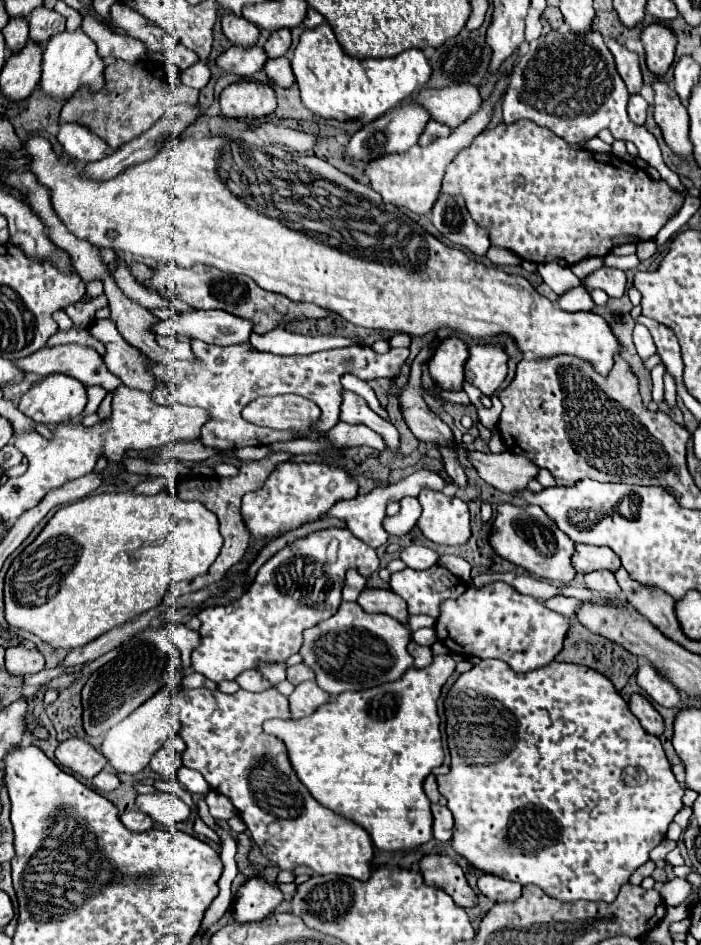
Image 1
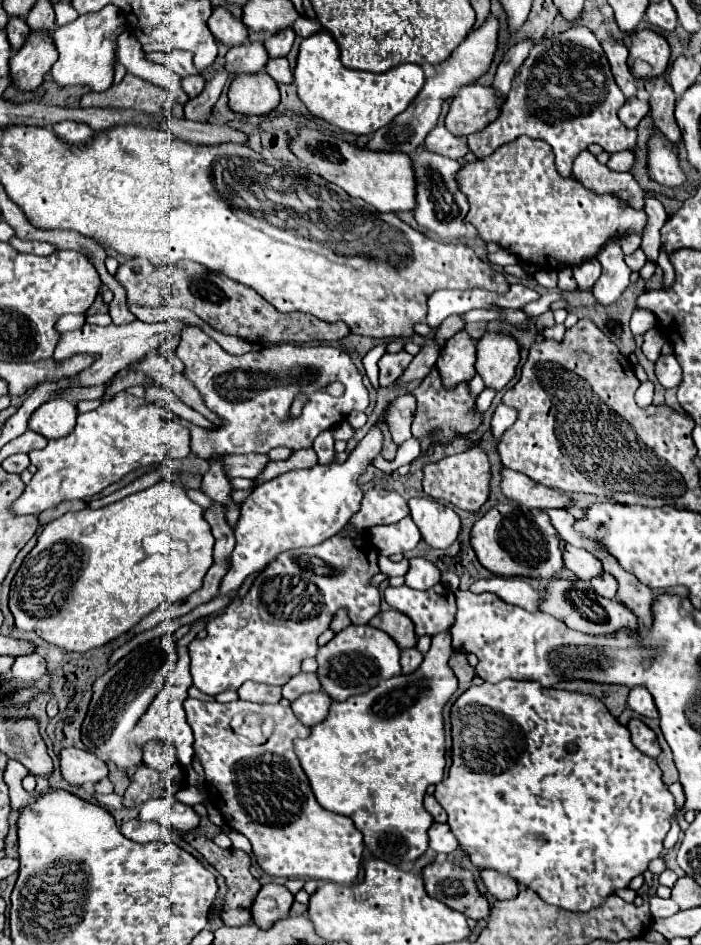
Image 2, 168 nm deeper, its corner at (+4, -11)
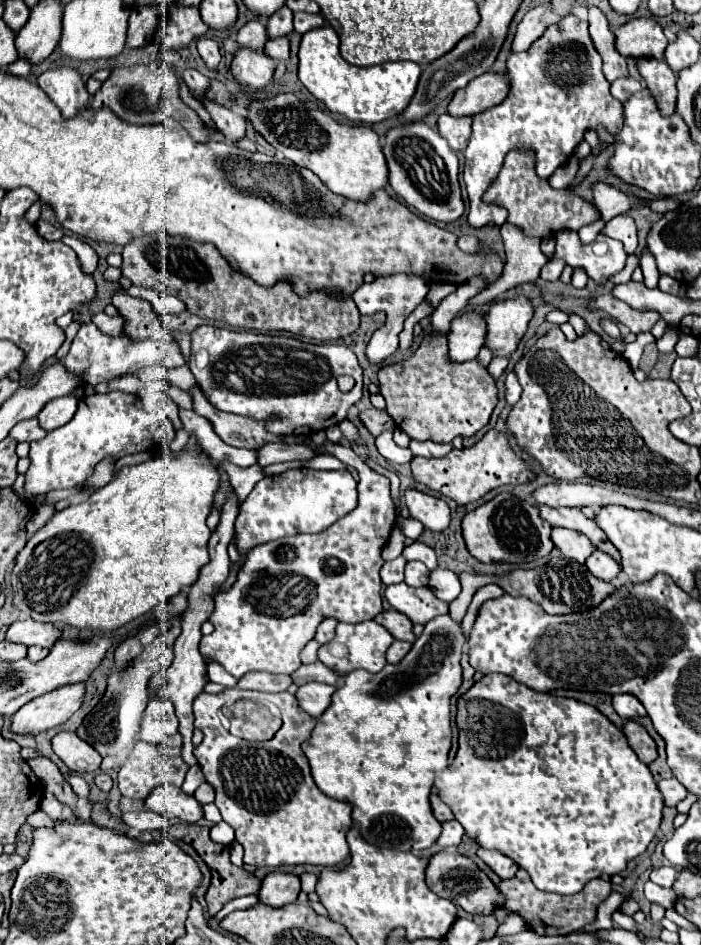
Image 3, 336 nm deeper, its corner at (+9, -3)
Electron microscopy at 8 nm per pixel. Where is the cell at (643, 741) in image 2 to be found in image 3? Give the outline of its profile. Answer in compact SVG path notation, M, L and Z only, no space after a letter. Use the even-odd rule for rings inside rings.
M629 721L625 723L623 727L623 733L627 737L627 743L629 747L637 753L637 757L643 761L643 763L653 763L657 759L657 747L655 747L655 741L651 739L651 735L645 731L643 725L639 725L637 721Z

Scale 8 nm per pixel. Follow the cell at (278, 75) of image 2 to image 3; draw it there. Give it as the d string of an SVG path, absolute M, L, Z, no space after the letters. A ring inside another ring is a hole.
M277 37L269 39L265 43L265 53L275 61L287 61L289 59L289 37Z

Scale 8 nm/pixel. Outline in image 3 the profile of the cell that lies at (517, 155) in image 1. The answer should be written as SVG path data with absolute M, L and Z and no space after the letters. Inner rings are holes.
M511 151L505 157L505 165L497 181L493 183L493 187L489 187L489 191L485 193L485 199L507 207L509 211L507 221L513 225L519 225L527 235L533 235L533 237L549 237L561 229L579 231L583 225L599 219L599 211L587 201L583 201L581 197L577 197L573 191L567 191L567 189L555 191L551 189L547 179L537 179L533 171L531 151L515 151L515 153Z

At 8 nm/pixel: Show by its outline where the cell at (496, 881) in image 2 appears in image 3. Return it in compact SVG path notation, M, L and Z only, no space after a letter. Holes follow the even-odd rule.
M479 849L477 851L477 855L501 877L501 879L509 879L511 875L515 875L517 873L517 869L519 869L519 865L511 859L511 857L507 857L507 855L503 855L501 851L493 851L493 849Z

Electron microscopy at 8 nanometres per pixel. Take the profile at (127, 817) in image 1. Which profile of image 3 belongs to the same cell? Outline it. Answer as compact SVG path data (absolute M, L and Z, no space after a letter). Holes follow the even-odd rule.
M139 811L139 813L125 813L123 823L133 831L153 831L153 829L163 829L167 825L167 819L161 813Z

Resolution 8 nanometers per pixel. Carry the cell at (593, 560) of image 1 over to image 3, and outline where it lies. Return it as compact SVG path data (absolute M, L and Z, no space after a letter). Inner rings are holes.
M553 527L551 539L565 557L575 559L579 563L585 563L585 559L595 551L595 545L583 533L577 533L565 527Z

